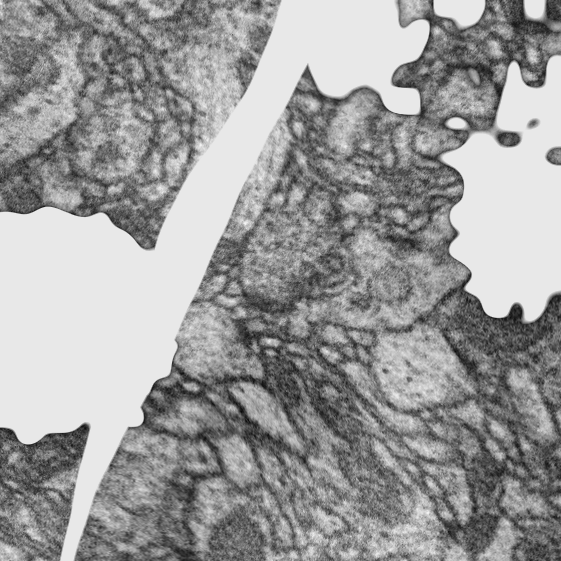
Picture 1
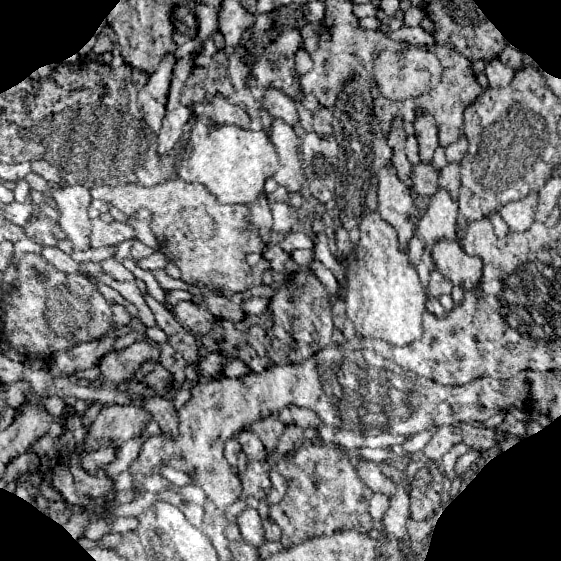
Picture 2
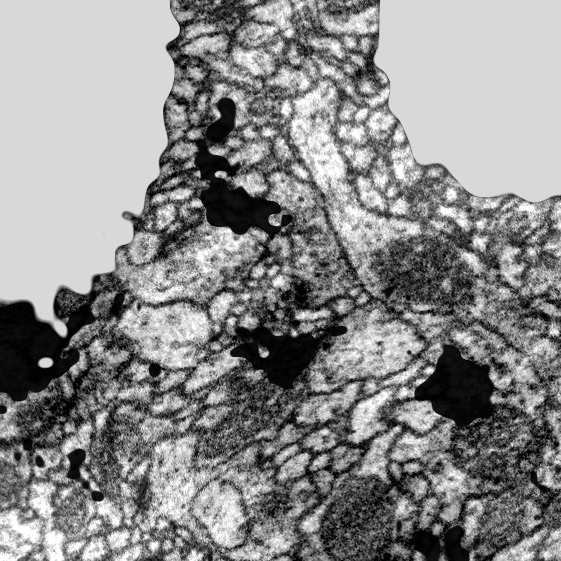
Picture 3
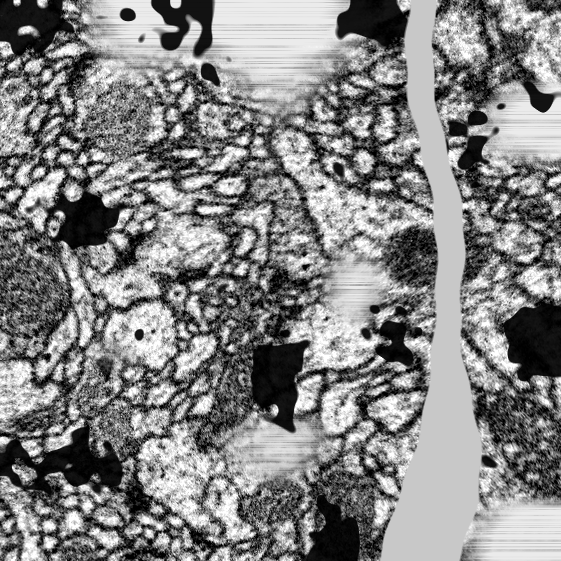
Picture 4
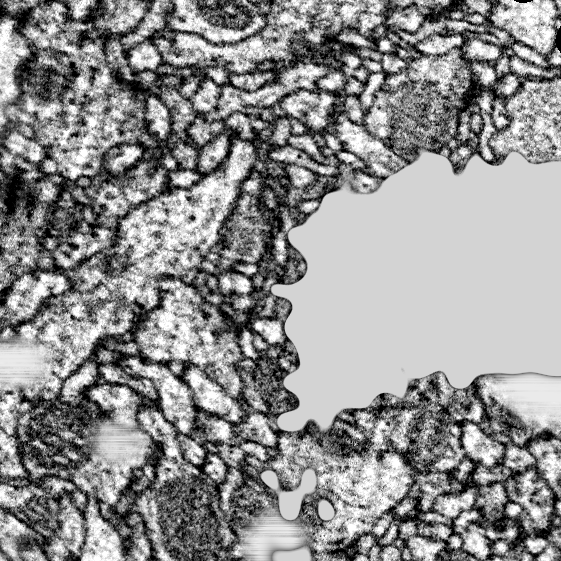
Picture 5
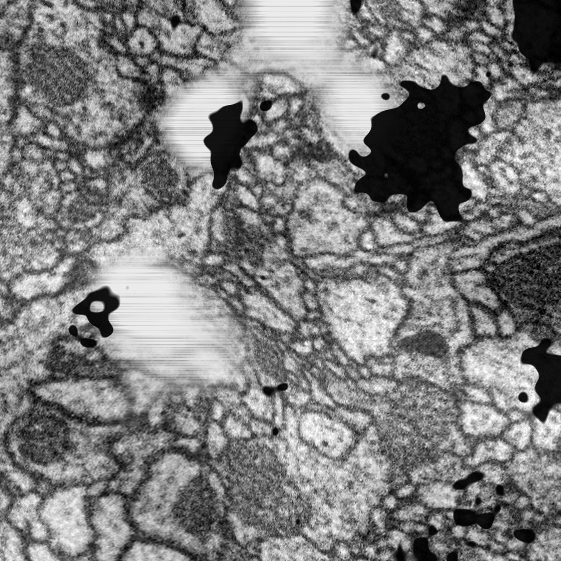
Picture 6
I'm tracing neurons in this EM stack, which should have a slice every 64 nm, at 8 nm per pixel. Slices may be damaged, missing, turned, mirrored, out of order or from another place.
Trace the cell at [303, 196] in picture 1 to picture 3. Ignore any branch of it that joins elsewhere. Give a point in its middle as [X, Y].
[282, 152]

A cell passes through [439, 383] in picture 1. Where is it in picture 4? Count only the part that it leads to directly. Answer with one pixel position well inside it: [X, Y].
[148, 334]

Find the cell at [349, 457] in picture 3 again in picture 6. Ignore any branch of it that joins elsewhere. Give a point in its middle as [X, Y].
[187, 422]

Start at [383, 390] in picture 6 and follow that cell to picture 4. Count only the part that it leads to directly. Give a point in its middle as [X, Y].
[134, 393]

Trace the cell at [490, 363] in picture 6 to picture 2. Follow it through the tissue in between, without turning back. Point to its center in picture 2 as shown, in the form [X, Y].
[150, 18]

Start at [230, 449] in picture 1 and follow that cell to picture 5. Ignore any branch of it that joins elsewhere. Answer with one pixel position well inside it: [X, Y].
[172, 390]

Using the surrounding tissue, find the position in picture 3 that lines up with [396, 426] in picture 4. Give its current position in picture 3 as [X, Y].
[429, 427]

